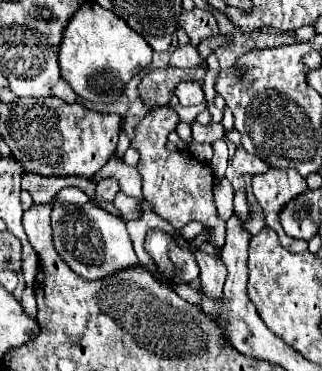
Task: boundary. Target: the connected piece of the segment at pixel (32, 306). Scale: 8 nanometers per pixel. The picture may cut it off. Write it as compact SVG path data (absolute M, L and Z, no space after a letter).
M26 287L21 296L21 306L25 310L25 314L35 316L37 314L37 300L35 300L35 293L33 287Z

